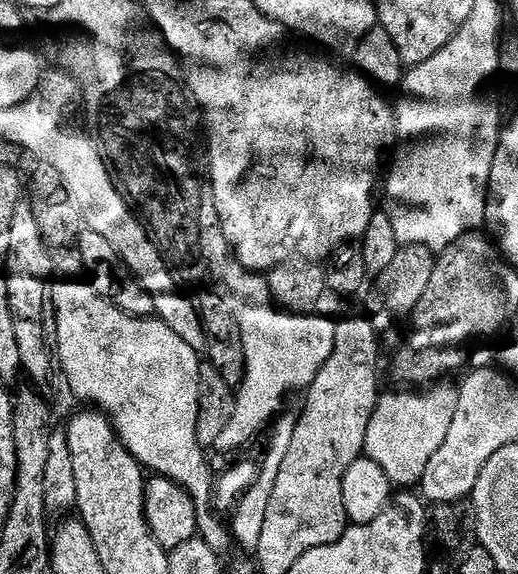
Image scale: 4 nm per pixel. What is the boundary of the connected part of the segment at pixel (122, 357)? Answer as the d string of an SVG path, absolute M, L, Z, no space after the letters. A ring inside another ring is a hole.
M64 279L61 283L58 281L52 283L52 300L54 301L54 313L56 314L56 358L58 360L59 370L64 370L64 379L68 382L68 387L81 399L81 404L91 405L95 410L104 412L108 420L112 422L112 428L116 430L116 435L120 439L123 447L129 451L133 457L140 462L140 466L151 472L152 475L161 475L170 481L174 481L182 489L186 489L186 493L190 493L190 497L194 501L194 509L198 517L198 525L196 530L199 538L206 541L206 545L210 545L210 549L214 549L221 557L227 556L227 551L234 547L232 532L218 516L212 512L212 482L214 476L208 467L208 459L206 458L205 448L200 446L198 437L196 436L196 421L198 419L198 377L202 366L201 356L186 342L182 341L182 337L178 337L178 333L174 333L174 329L170 329L170 325L166 325L158 317L149 317L146 319L136 319L132 315L122 313L114 305L110 305L102 297L98 297L98 293L92 288L92 284L87 281L79 283L76 279Z

